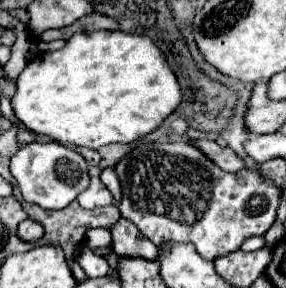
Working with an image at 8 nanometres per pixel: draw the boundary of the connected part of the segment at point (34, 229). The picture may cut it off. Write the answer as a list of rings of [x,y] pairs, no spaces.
[[[25,220],[19,224],[19,238],[25,242],[35,242],[43,236],[43,226],[33,222],[33,220]]]

